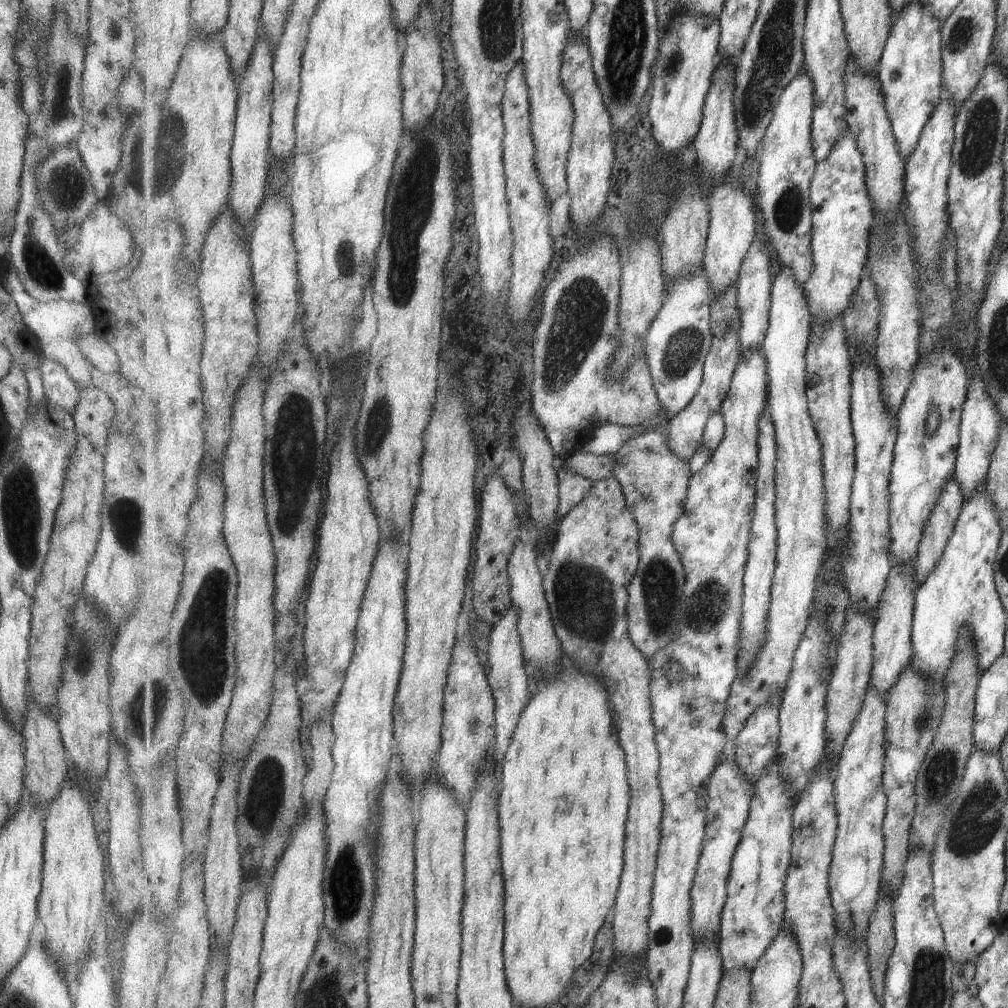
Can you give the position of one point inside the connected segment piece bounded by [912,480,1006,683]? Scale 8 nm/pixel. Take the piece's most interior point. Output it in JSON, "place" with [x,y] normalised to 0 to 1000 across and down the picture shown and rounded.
{"place":[953,587]}

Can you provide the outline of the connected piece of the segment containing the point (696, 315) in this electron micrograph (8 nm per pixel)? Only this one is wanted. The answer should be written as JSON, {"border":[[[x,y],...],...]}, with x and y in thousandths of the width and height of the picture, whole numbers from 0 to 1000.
{"border":[[[697,263],[693,269],[685,269],[680,275],[666,280],[663,299],[648,318],[642,335],[641,354],[655,396],[656,409],[632,423],[615,424],[603,420],[591,425],[586,433],[576,438],[576,447],[594,452],[612,451],[625,436],[655,423],[664,423],[664,419],[688,399],[698,378],[700,355],[706,346],[706,303],[709,294],[710,290],[706,287]]]}

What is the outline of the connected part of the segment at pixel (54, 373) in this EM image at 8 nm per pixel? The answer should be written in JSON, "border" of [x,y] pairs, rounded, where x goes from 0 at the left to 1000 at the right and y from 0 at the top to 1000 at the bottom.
{"border":[[[43,355],[40,366],[44,396],[65,407],[69,412],[78,397],[78,387],[61,360]]]}

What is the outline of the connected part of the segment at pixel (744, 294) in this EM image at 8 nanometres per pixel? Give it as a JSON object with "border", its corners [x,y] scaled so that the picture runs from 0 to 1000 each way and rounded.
{"border":[[[749,239],[742,248],[742,254],[734,266],[732,280],[732,307],[734,308],[734,347],[737,351],[758,342],[760,331],[764,324],[764,311],[766,306],[767,270],[765,270],[765,248],[757,248],[757,242]]]}

